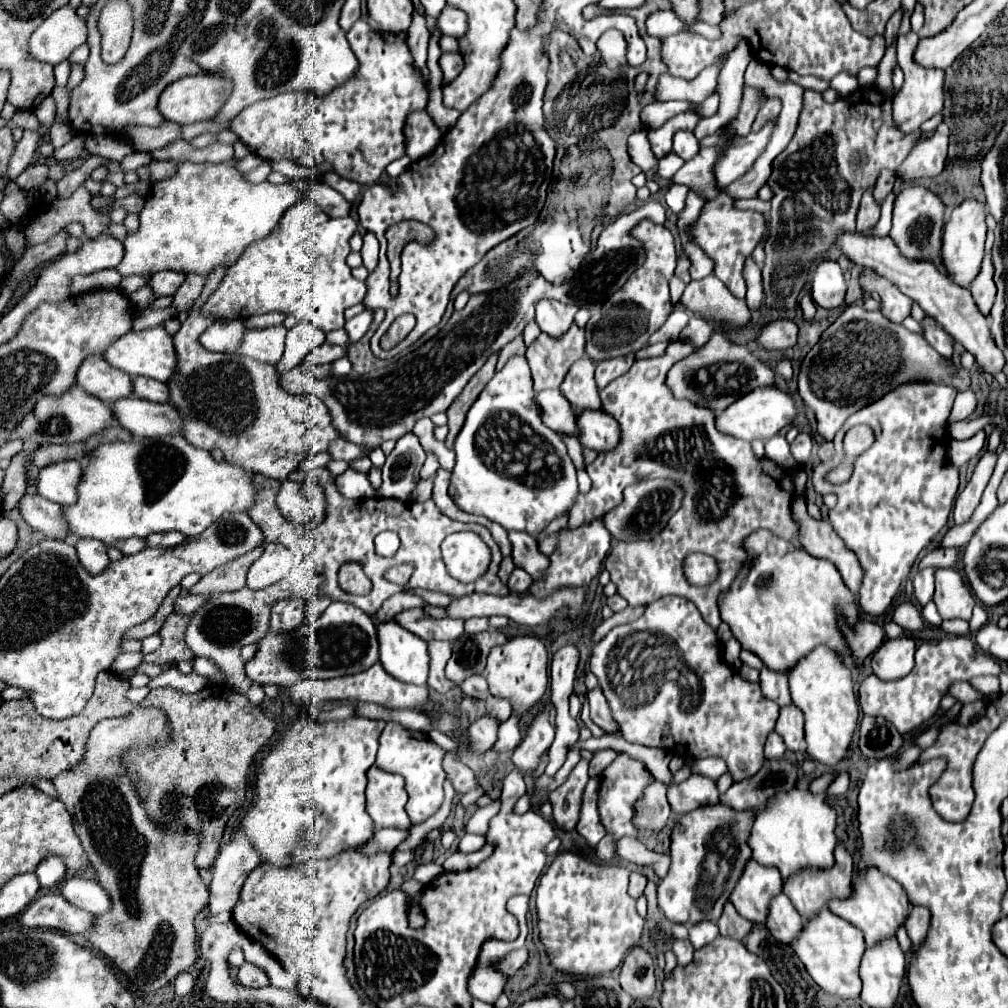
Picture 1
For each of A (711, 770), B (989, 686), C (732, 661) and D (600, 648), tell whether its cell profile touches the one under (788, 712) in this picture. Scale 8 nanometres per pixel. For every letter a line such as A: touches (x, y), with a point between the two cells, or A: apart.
A: apart
B: apart
C: apart
D: touches (777, 719)

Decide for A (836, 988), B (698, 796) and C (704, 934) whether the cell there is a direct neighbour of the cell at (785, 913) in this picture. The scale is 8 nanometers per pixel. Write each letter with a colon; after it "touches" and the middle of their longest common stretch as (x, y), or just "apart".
A: touches (798, 932)
B: apart
C: apart

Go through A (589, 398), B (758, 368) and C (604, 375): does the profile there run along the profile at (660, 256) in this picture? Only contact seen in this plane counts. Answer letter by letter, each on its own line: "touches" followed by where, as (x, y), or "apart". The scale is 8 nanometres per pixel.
A: touches (590, 359)
B: apart
C: touches (614, 357)

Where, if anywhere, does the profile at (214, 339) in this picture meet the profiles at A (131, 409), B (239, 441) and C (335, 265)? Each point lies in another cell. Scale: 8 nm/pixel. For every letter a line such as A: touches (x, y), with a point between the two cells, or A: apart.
A: apart
B: touches (209, 349)
C: touches (228, 318)

